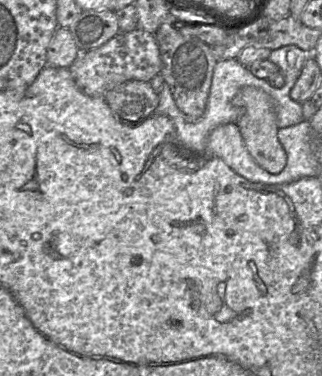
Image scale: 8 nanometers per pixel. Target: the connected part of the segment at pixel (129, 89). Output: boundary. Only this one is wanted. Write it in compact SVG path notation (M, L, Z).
M128 80L107 91L104 100L121 123L139 126L156 110L159 94L149 81Z

